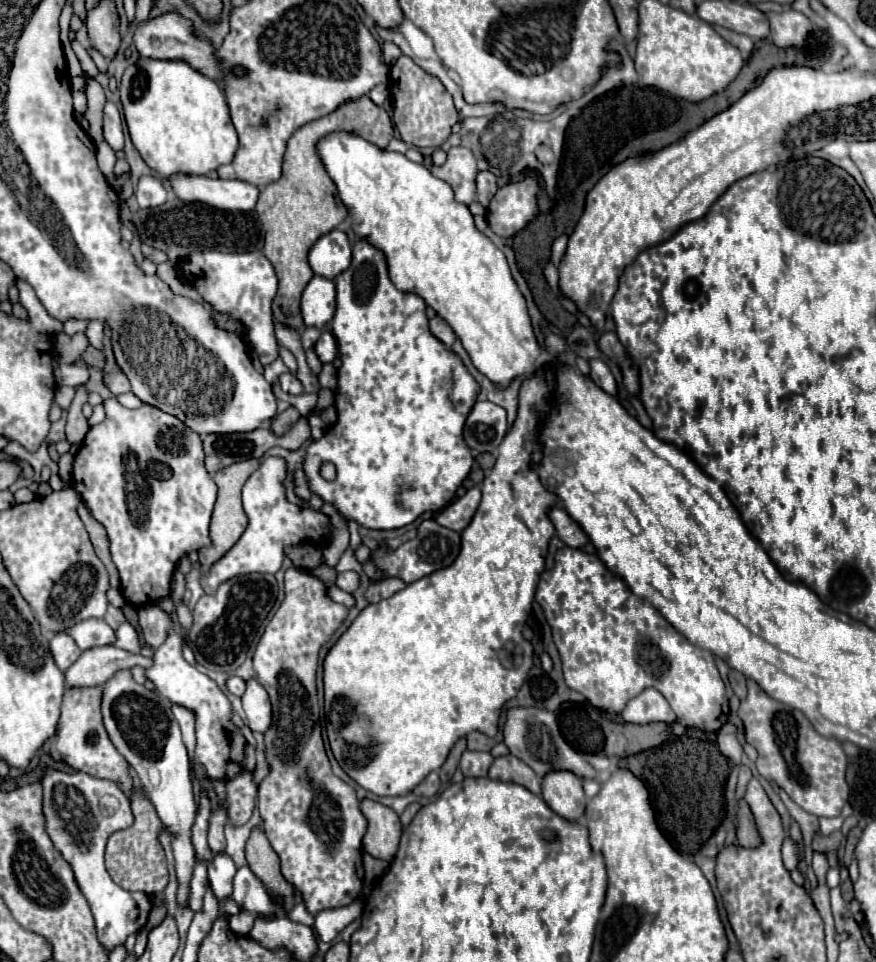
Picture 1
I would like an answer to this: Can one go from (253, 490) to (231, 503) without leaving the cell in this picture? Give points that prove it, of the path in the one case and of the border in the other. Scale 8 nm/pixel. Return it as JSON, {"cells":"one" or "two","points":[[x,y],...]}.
{"cells":"two","points":[[202,571],[209,570],[211,564],[221,559],[244,534],[249,519],[243,508],[241,492],[250,475],[261,465],[260,461]]}

